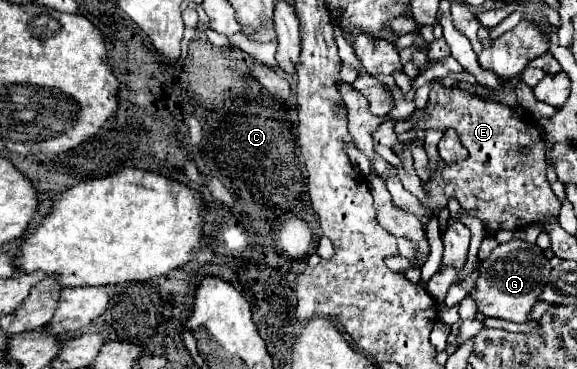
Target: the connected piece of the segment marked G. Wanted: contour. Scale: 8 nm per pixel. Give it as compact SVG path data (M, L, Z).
M513 239L501 243L481 265L481 277L471 291L475 297L479 313L485 317L499 317L513 323L527 323L531 319L531 309L539 303L539 285L549 283L551 263L545 257L545 251L537 243Z

